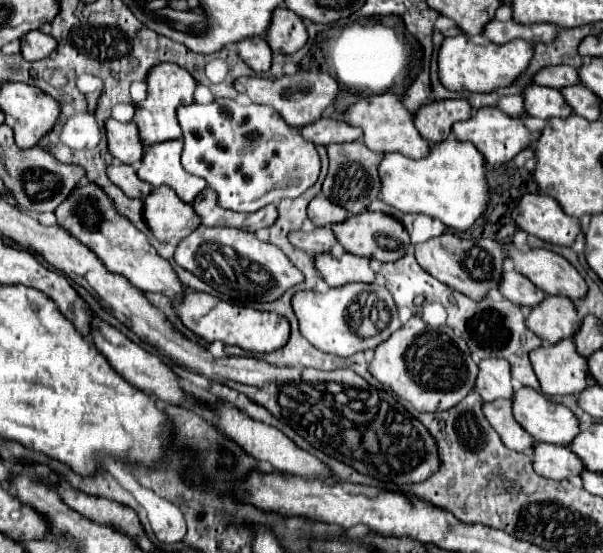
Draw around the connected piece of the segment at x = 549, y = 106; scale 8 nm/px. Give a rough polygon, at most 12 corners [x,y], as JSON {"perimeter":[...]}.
{"perimeter":[[556,89],[524,91],[526,113],[538,119],[570,117],[572,107]]}

